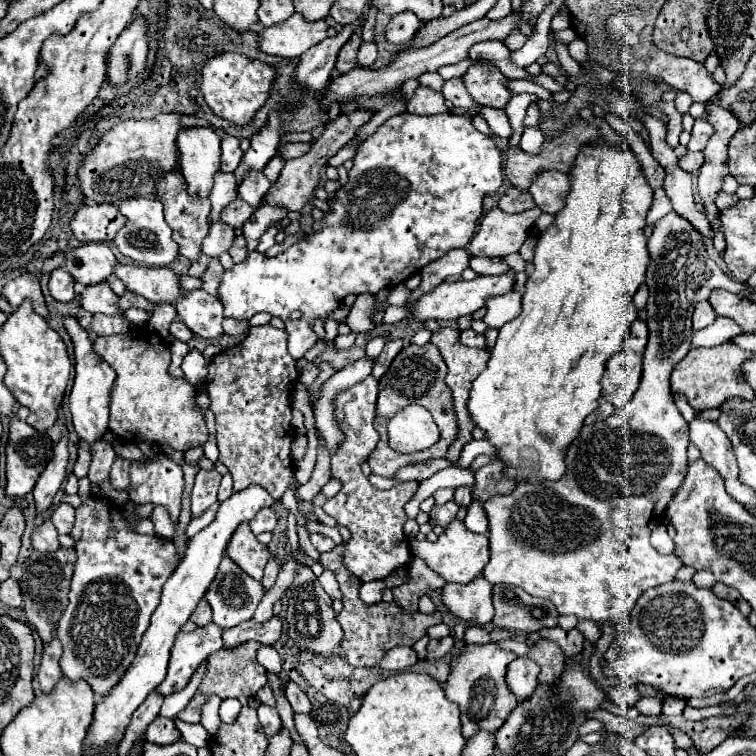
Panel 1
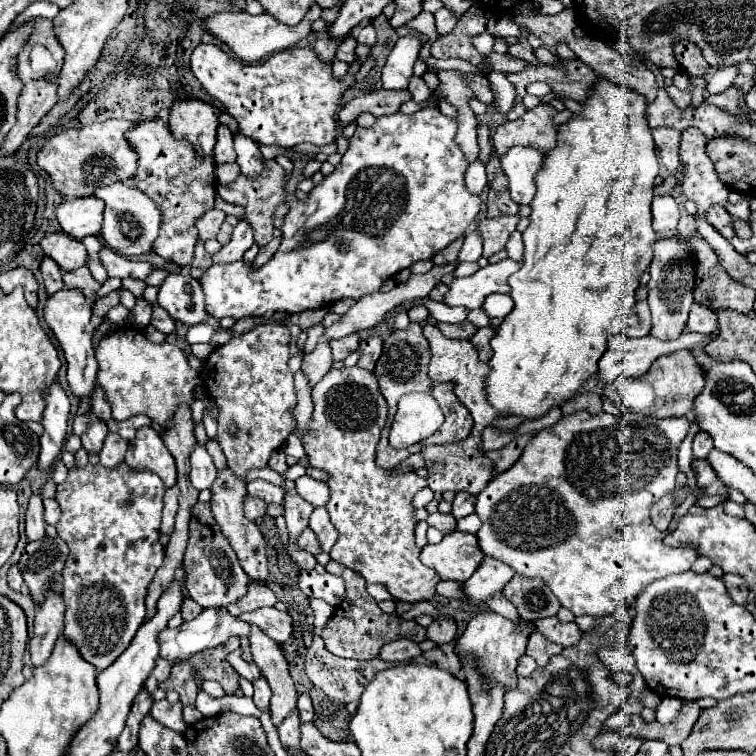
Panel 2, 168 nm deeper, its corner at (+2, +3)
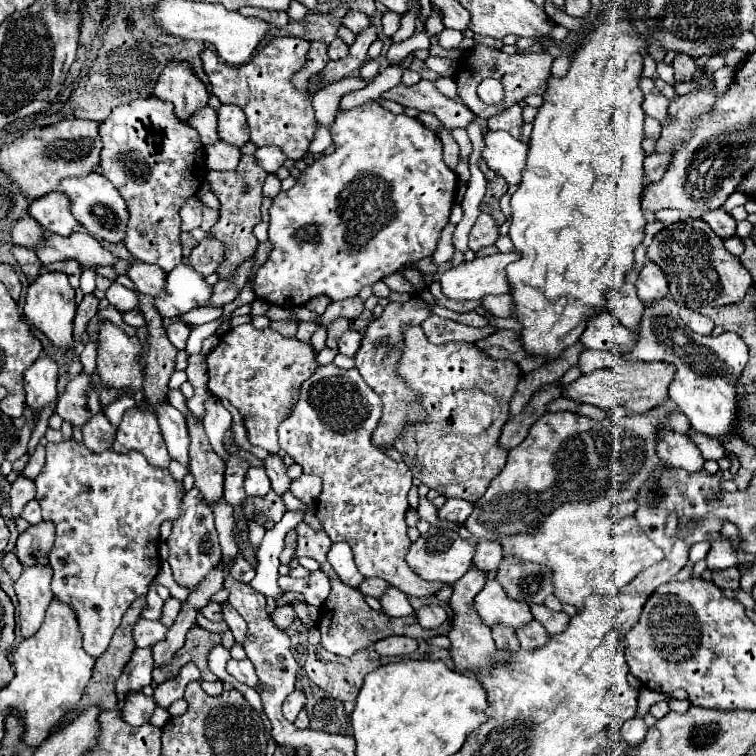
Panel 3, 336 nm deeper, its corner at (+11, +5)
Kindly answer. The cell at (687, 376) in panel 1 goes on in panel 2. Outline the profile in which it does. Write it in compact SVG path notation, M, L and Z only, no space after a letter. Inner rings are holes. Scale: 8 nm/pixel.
M678 350L658 358L650 370L638 378L622 376L616 384L606 388L606 398L610 398L622 412L640 412L646 416L686 416L694 408L694 398L702 392L706 384L706 372L698 366L690 350Z

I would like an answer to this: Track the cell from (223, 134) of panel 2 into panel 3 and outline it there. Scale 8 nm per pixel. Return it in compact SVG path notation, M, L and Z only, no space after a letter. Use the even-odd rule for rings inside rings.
M211 106L201 108L201 112L197 112L197 116L193 116L193 120L187 120L187 124L199 132L199 138L205 146L215 144L219 140L219 136L217 136L217 112Z

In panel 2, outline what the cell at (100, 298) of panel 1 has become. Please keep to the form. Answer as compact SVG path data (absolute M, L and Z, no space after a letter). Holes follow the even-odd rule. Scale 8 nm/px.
M86 266L74 270L74 272L64 272L64 284L66 288L72 288L72 290L82 290L84 298L96 302L96 292L100 290L100 284L94 280L94 276L90 274L90 270Z

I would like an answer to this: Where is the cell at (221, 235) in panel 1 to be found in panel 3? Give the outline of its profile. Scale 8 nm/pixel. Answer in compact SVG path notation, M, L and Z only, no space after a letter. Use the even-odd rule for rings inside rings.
M193 196L193 198L185 200L185 204L179 208L181 228L185 232L191 232L193 228L201 226L201 206L203 206L203 202L197 196Z

